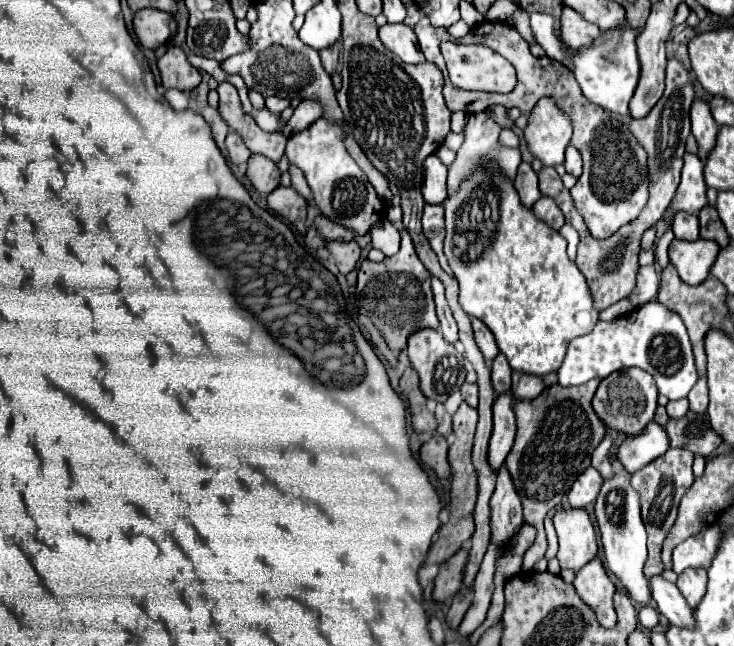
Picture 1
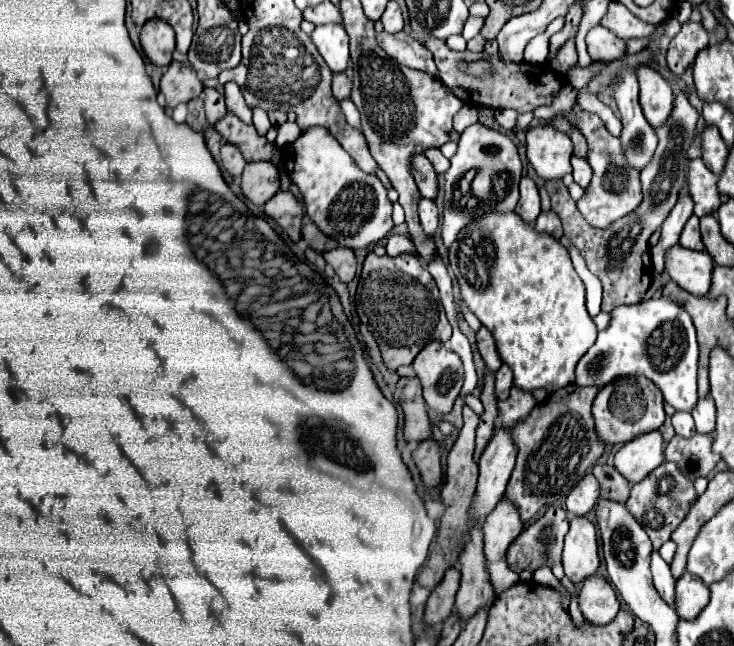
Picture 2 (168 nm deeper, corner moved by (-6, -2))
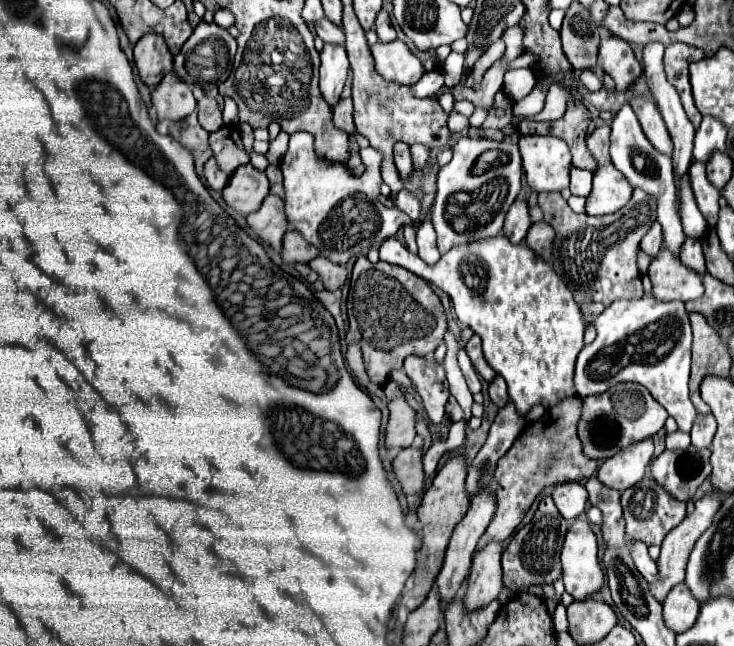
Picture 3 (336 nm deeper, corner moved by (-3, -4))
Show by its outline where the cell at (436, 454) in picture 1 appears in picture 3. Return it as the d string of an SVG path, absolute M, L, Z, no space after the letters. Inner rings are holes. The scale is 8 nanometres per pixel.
M405 448L393 460L395 474L403 486L405 494L421 494L425 488L425 472L423 472L423 450L421 448Z

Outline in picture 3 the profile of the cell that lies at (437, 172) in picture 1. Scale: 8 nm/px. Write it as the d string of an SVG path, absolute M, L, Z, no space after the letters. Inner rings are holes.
M399 142L393 148L393 156L395 156L395 166L399 170L401 178L407 178L413 174L413 160L411 160L411 150L407 144Z

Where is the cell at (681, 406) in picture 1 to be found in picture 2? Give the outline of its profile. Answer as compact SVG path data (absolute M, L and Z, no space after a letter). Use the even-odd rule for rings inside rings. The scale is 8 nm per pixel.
M676 412L672 416L672 426L676 434L682 438L690 438L694 434L694 420L692 420L692 414L688 412Z

